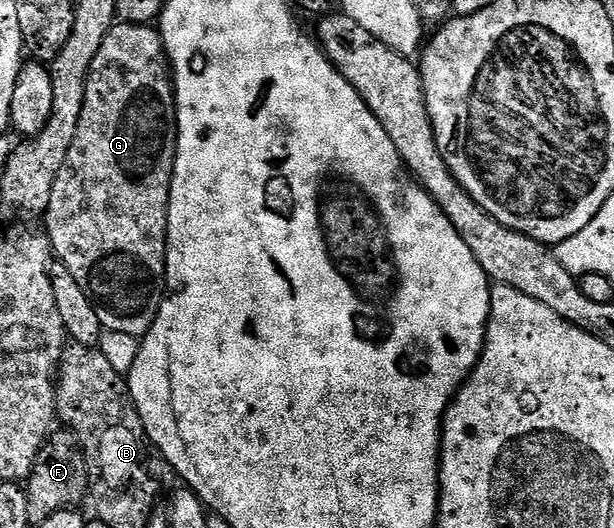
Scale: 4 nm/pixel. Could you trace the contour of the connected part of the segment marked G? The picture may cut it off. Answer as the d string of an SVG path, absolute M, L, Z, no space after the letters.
M119 21L110 29L100 44L100 52L96 52L96 60L92 60L92 68L88 72L86 91L84 92L84 108L80 112L80 128L76 128L76 140L72 140L72 148L68 148L68 156L64 160L64 168L60 168L60 176L56 176L56 184L52 184L52 200L48 200L48 208L44 215L44 231L50 238L51 248L57 261L72 272L76 284L84 288L84 292L92 300L96 308L96 316L100 316L103 328L112 332L124 332L135 336L145 336L154 327L162 299L166 297L166 221L170 207L170 185L174 179L174 161L178 151L178 123L174 105L174 80L170 72L170 64L166 57L166 49L162 43L162 35L153 25L136 22Z

